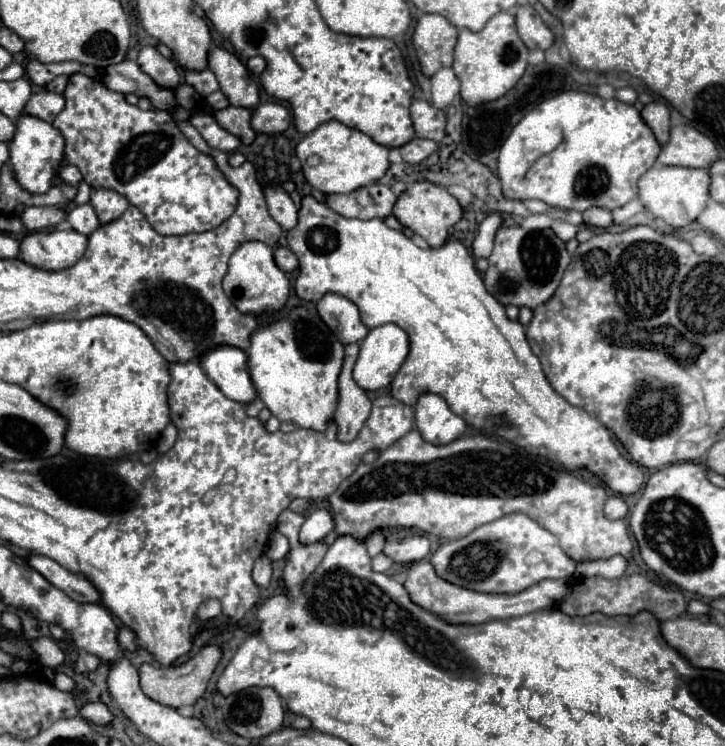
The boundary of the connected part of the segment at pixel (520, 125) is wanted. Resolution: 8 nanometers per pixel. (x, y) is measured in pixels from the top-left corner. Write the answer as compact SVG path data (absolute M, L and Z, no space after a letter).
M580 90L561 91L560 95L531 109L512 128L500 149L498 175L506 199L540 199L550 207L570 207L574 211L586 211L594 205L616 209L638 195L638 177L656 163L658 149L660 145L652 129L642 121L640 111L634 105L618 99L602 99L594 93Z

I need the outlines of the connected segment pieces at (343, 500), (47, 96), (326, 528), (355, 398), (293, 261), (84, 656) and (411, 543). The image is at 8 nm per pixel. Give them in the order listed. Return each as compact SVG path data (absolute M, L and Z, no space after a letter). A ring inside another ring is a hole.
M412 429L406 437L384 449L374 463L360 463L358 469L330 495L330 507L336 517L336 533L350 533L356 539L366 539L368 533L378 527L414 527L436 537L462 539L476 527L494 519L510 513L524 513L554 533L562 551L574 561L610 559L614 555L622 555L632 561L632 539L628 533L628 523L626 519L610 521L604 517L602 509L606 499L608 491L604 485L592 485L574 471L568 471L560 465L554 467L554 463L542 457L532 457L524 449L512 447L510 443L484 435L462 435L446 445L430 445L422 439L418 429Z
M40 91L30 97L30 101L24 107L24 113L34 115L38 119L44 119L52 123L52 119L64 109L66 99L60 93L50 93L50 91ZM54 115L54 117L52 117Z
M314 509L306 515L304 525L300 527L300 541L302 543L316 543L324 541L328 533L334 529L334 519L328 509Z
M346 345L344 365L338 379L338 407L334 411L334 421L338 425L340 441L352 441L370 415L370 399L368 395L354 383L352 369L358 357L360 345Z
M278 247L274 251L274 257L276 257L276 265L286 271L286 273L294 273L298 269L298 257L288 249L288 247Z
M80 653L78 661L74 663L74 671L76 671L76 673L90 673L90 671L94 671L100 663L102 663L102 661L100 661L98 657L94 657L94 655L90 655L90 653Z
M410 533L402 537L400 541L390 541L384 547L384 553L394 561L402 565L412 565L416 561L422 561L430 555L430 539L422 533Z

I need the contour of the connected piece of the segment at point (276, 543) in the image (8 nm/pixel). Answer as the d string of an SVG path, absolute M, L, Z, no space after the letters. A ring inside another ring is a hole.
M274 531L266 549L266 557L270 561L280 561L280 559L286 559L288 551L290 551L290 545L288 545L286 535L282 535L280 531Z

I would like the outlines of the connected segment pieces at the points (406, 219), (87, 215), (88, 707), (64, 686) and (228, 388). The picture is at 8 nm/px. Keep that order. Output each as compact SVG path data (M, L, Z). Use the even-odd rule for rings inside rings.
M416 181L398 197L394 205L394 217L402 223L402 227L408 227L410 231L426 239L430 247L440 247L448 237L448 229L460 221L462 207L444 187L434 185L430 181Z
M90 203L84 205L76 205L70 213L68 213L68 223L72 225L72 229L76 229L82 235L90 235L94 229L98 229L100 221L92 209Z
M96 701L96 703L84 703L80 707L80 717L90 721L92 725L110 725L112 723L112 713L106 703Z
M58 673L56 679L54 679L54 685L56 685L60 691L74 691L74 689L76 689L74 679L68 677L66 673Z
M218 345L208 353L202 353L198 357L198 365L228 399L244 405L256 399L256 389L246 369L246 353L242 349Z

